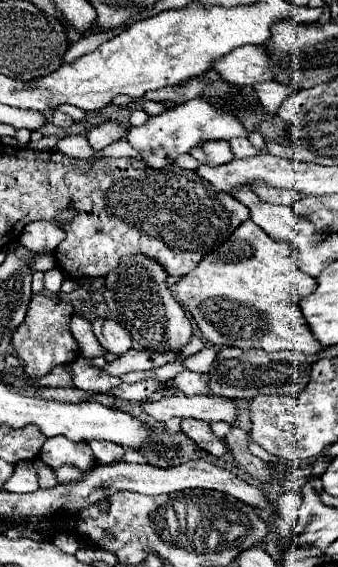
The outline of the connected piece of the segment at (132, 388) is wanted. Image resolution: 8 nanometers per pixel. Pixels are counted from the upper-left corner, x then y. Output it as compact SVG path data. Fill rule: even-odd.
M154 379L138 381L138 383L132 383L132 385L122 383L122 385L118 385L118 389L114 389L114 393L110 393L110 395L124 397L124 399L132 399L132 401L144 401L144 399L148 399L158 387L160 387L160 383L154 381Z

